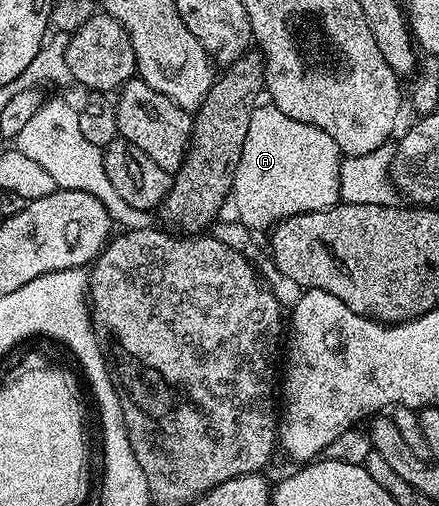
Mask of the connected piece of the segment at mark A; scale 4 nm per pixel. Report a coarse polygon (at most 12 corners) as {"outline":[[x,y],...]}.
{"outline":[[256,105],[231,198],[252,232],[339,205],[339,145]]}

